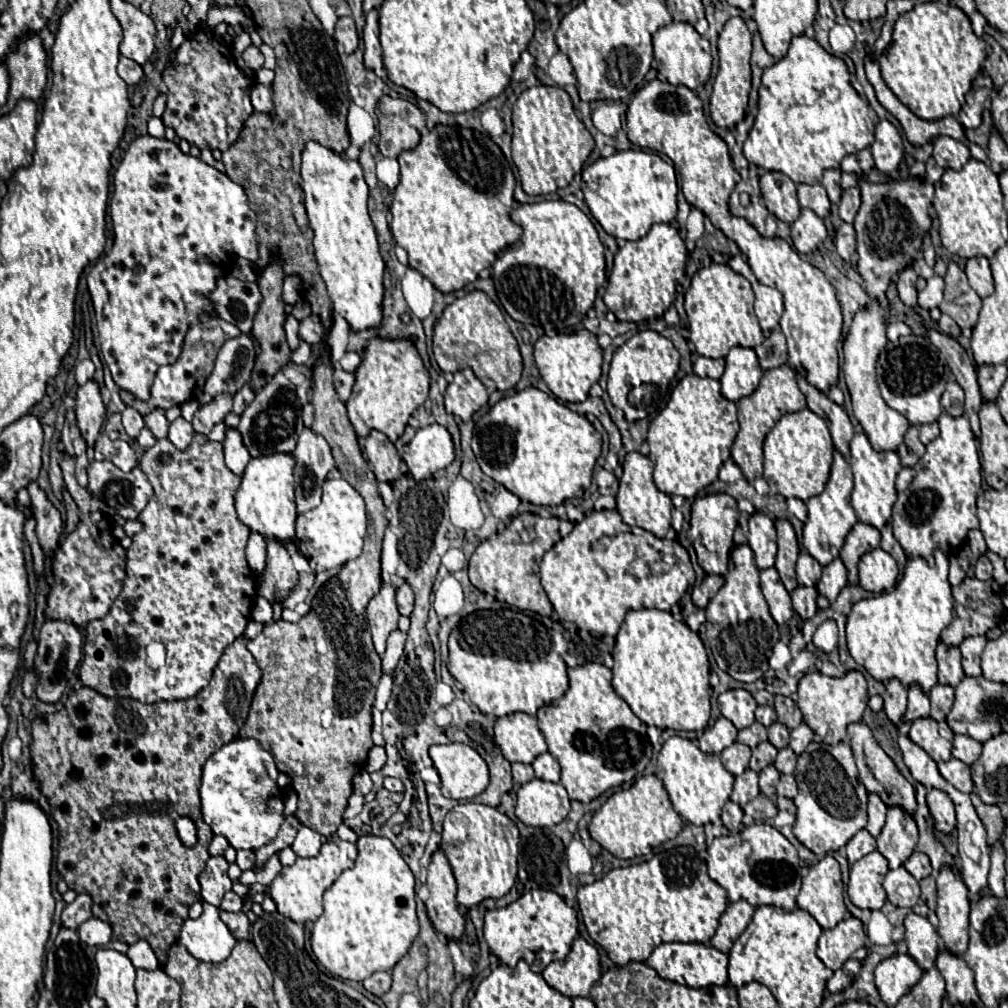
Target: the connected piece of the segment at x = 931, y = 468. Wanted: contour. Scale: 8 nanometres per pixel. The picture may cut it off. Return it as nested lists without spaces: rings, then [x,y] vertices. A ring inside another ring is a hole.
[[[942,412],[938,424],[940,436],[926,446],[926,454],[914,466],[916,476],[910,488],[898,494],[892,508],[894,536],[902,544],[906,556],[924,556],[926,560],[932,560],[936,548],[952,552],[962,544],[968,530],[978,528],[976,496],[982,482],[982,468],[976,438],[964,414],[954,418]]]

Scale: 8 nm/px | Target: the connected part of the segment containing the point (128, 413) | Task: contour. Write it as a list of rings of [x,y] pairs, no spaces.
[[[126,406],[126,410],[122,412],[122,424],[126,428],[126,434],[130,438],[136,438],[140,434],[140,430],[144,428],[144,418],[142,418],[142,414],[136,408]]]

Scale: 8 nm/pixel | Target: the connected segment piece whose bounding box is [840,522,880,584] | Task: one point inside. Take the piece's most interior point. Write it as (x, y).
(862, 538)

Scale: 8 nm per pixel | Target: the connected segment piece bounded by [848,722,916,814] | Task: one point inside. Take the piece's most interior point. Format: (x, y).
(879, 774)

